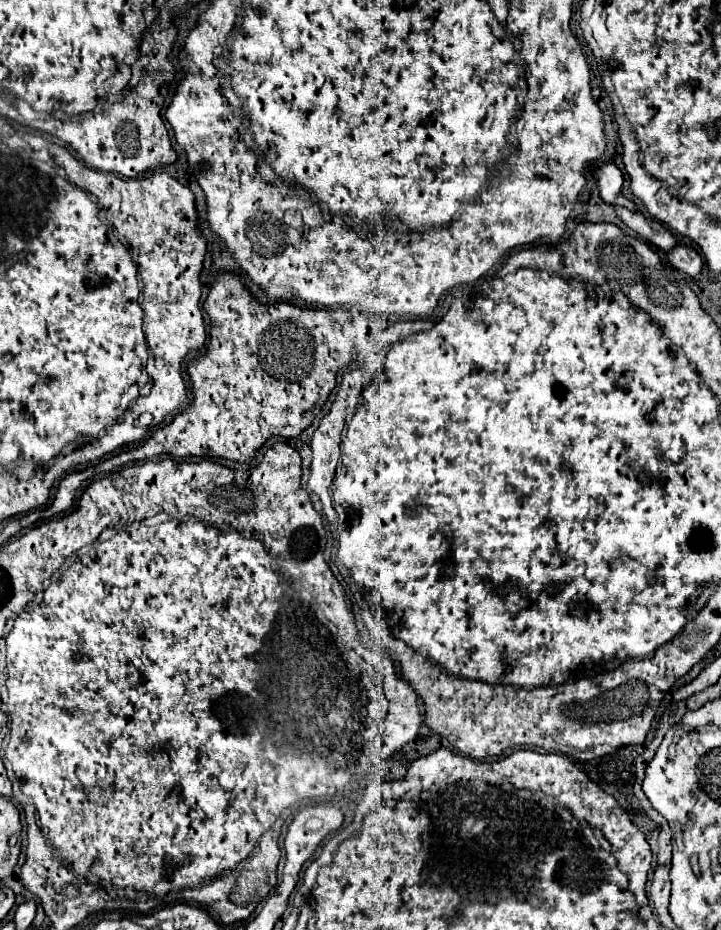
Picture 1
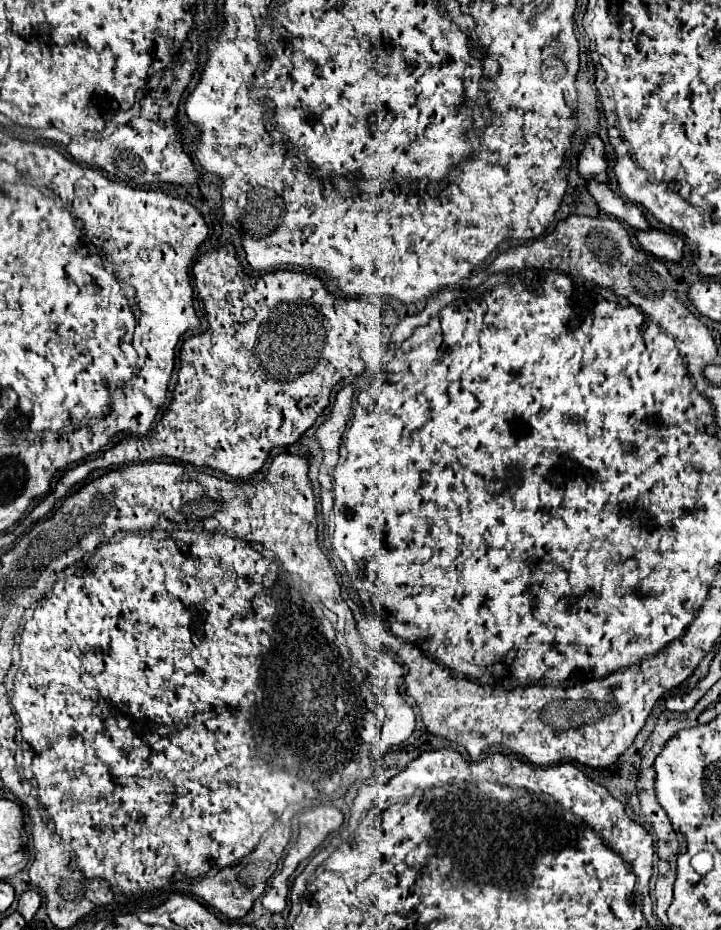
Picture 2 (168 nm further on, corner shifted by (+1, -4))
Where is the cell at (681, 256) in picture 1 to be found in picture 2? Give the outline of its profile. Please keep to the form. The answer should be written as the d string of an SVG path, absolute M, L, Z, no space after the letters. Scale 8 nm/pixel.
M648 228L648 230L634 230L636 240L642 250L650 252L656 258L664 258L670 262L680 262L684 256L684 242L678 234L658 230L658 228Z

